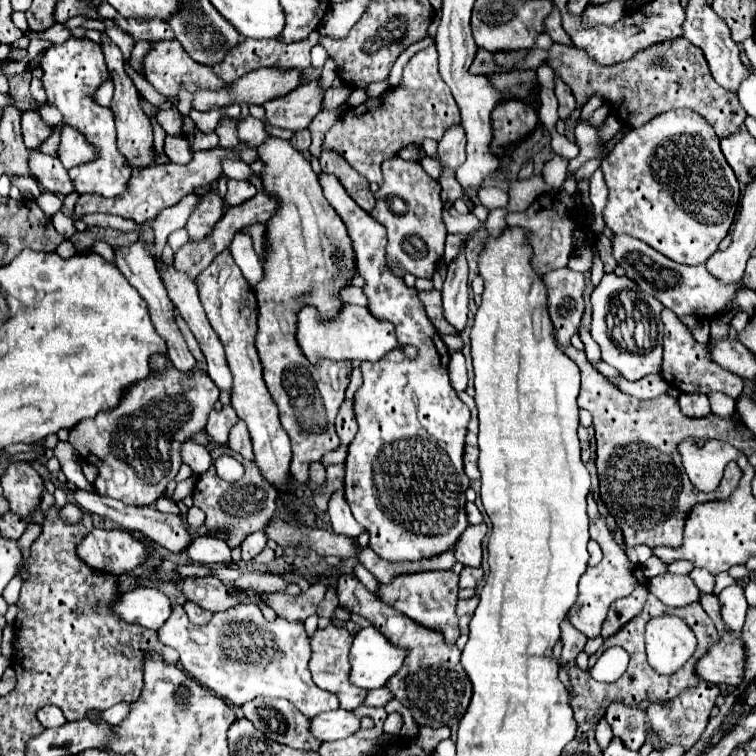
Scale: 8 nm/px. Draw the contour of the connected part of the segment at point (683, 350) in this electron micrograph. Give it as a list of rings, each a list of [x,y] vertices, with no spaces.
[[[662,310],[662,324],[664,324],[664,364],[662,364],[662,376],[670,386],[676,386],[680,392],[724,392],[732,398],[738,398],[744,382],[740,376],[732,374],[730,370],[710,362],[710,356],[706,354],[706,346],[696,342],[690,334],[690,330],[678,320],[676,314],[670,314],[670,310]]]

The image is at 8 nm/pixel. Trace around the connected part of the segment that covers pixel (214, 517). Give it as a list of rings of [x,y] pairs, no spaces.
[[[216,446],[216,448],[212,448],[210,454],[214,458],[224,456],[224,454],[238,458],[238,462],[244,466],[244,476],[238,482],[222,482],[222,478],[216,474],[216,468],[212,466],[210,470],[206,470],[204,474],[198,476],[194,492],[192,492],[192,500],[194,500],[194,506],[198,506],[206,514],[208,532],[220,530],[222,526],[234,526],[234,534],[230,534],[230,538],[226,538],[226,544],[230,548],[240,546],[240,542],[248,534],[262,530],[262,522],[268,522],[274,516],[278,490],[276,490],[276,486],[266,482],[266,478],[260,474],[260,468],[256,466],[256,462],[246,462],[240,454],[234,454],[234,450],[230,450],[228,446]]]

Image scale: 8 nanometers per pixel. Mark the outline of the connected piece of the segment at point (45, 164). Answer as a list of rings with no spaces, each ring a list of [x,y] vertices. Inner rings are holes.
[[[30,150],[28,164],[30,164],[30,170],[36,174],[38,182],[42,184],[42,188],[60,196],[68,196],[74,192],[68,170],[62,166],[58,158],[40,154],[38,150]]]

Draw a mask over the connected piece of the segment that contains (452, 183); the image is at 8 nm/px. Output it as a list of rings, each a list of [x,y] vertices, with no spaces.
[[[442,168],[438,181],[442,186],[440,195],[444,207],[451,206],[462,195],[462,187],[454,178],[456,178],[454,171]]]

